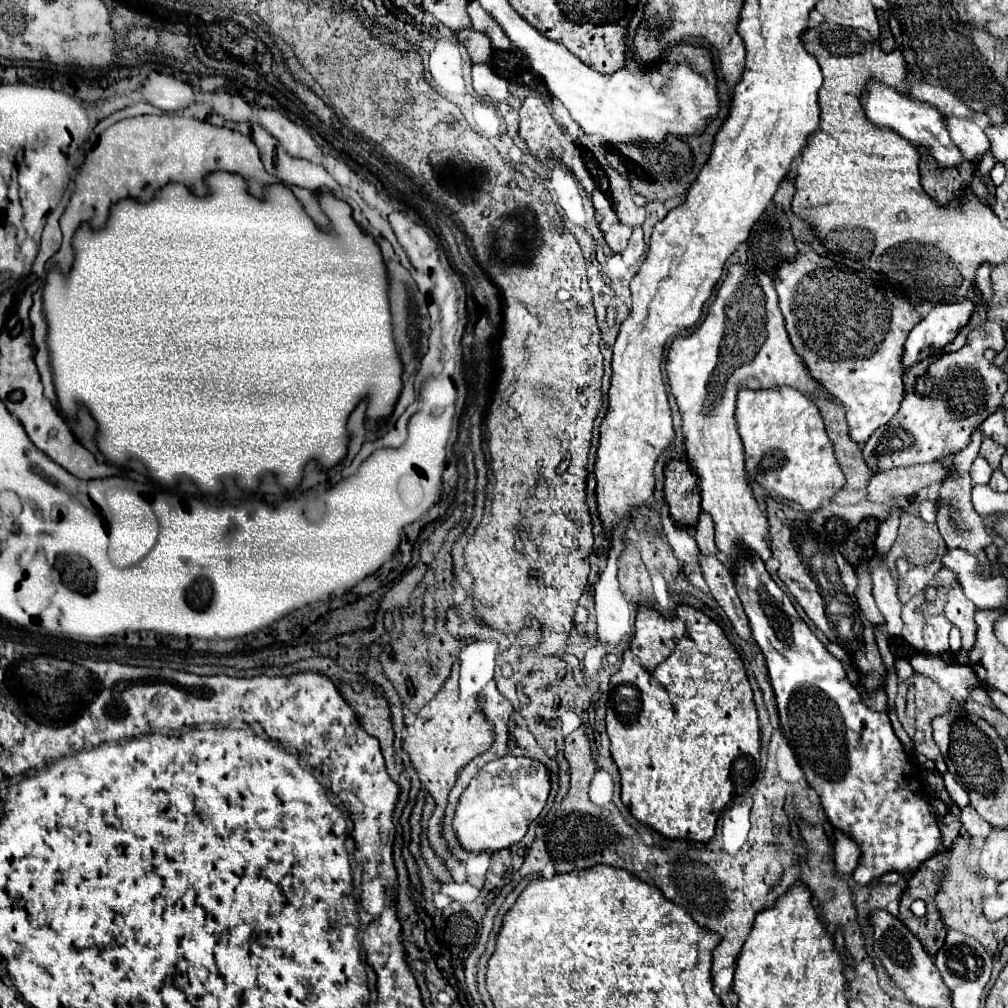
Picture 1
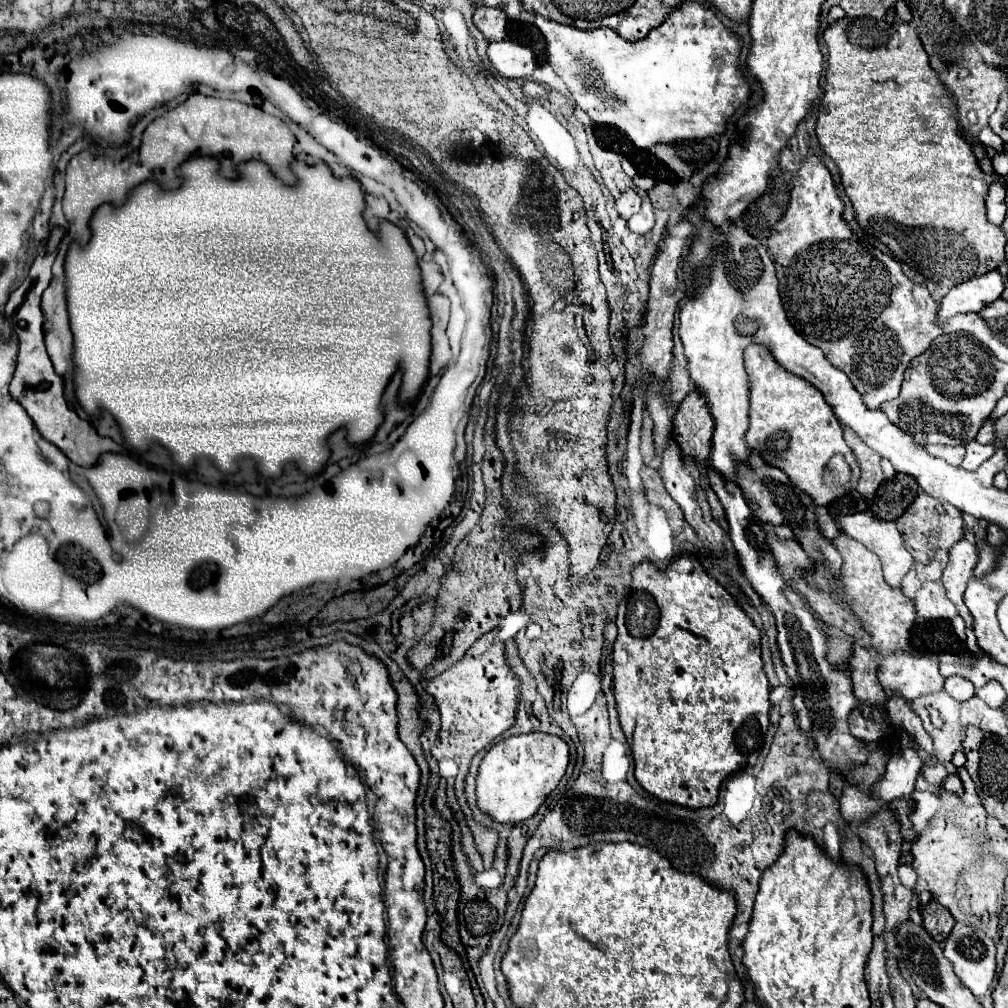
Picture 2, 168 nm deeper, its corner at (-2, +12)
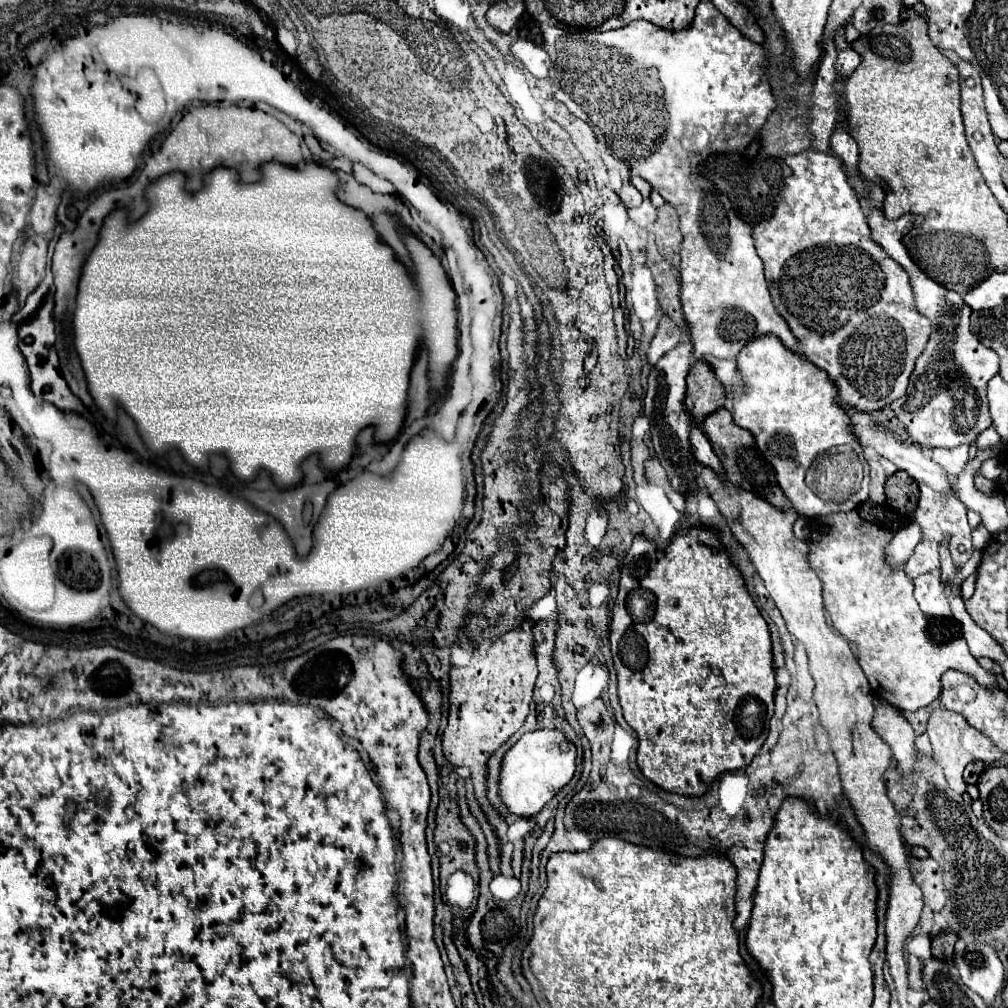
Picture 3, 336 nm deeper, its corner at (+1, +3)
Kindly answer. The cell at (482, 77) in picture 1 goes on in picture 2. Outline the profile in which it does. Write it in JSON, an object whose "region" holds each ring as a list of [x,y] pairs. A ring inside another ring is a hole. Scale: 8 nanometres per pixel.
{"region":[[[513,40],[491,42],[487,54],[495,72],[503,78],[525,78],[537,68],[537,60],[531,48]]]}

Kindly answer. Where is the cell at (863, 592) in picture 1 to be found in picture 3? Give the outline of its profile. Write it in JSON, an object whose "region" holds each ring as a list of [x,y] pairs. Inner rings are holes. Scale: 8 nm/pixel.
{"region":[[[856,511],[850,513],[834,513],[830,517],[810,521],[810,567],[818,573],[822,581],[822,597],[824,597],[824,609],[830,613],[834,629],[854,643],[858,647],[858,661],[868,675],[868,681],[872,685],[874,697],[884,699],[892,707],[900,711],[918,711],[922,707],[928,707],[940,697],[940,677],[950,671],[962,671],[972,676],[978,685],[986,691],[998,689],[996,677],[988,671],[984,671],[978,661],[974,663],[974,657],[970,655],[968,643],[964,637],[950,639],[948,643],[936,645],[928,633],[928,619],[926,615],[918,609],[918,603],[914,601],[914,585],[912,581],[906,579],[904,569],[890,571],[886,569],[886,563],[882,561],[882,545],[890,541],[890,531],[884,527],[878,527],[874,523],[862,521]]]}

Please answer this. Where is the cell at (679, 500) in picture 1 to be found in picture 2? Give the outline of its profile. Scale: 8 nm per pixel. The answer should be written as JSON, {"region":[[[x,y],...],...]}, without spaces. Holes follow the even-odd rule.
{"region":[[[693,390],[681,402],[673,416],[673,436],[681,444],[685,456],[695,458],[701,466],[707,464],[713,436],[713,416],[709,416],[709,406],[701,400],[701,392]]]}

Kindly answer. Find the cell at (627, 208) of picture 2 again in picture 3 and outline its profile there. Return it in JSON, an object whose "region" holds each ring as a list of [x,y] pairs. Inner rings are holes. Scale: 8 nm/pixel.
{"region":[[[626,183],[626,185],[622,185],[622,189],[620,189],[620,199],[622,199],[622,203],[624,203],[624,207],[626,209],[632,209],[632,207],[638,207],[640,203],[642,203],[642,195],[636,191],[636,187],[634,185],[630,185],[630,183]]]}

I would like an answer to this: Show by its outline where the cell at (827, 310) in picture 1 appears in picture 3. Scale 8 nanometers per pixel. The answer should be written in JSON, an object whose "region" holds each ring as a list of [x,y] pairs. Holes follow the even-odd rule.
{"region":[[[802,151],[802,153],[796,153],[796,155],[788,155],[786,159],[788,167],[792,169],[792,175],[786,179],[786,185],[784,185],[784,191],[780,193],[780,199],[778,199],[778,207],[776,207],[776,213],[758,223],[754,227],[754,241],[756,241],[756,251],[758,251],[758,257],[764,261],[764,267],[766,267],[766,281],[768,281],[768,287],[770,287],[770,295],[772,295],[772,301],[778,309],[778,313],[786,319],[788,327],[792,329],[794,337],[798,339],[800,343],[800,349],[804,353],[804,357],[808,361],[812,361],[814,365],[818,365],[820,369],[824,369],[828,373],[828,377],[834,381],[834,385],[838,387],[838,395],[842,397],[842,401],[858,411],[876,411],[876,409],[884,409],[888,407],[892,401],[900,399],[904,393],[906,393],[906,387],[908,387],[908,377],[914,369],[914,361],[922,355],[928,339],[930,339],[930,333],[932,333],[932,323],[916,309],[916,303],[914,303],[914,295],[912,295],[912,289],[910,289],[910,283],[908,283],[908,275],[906,271],[896,263],[892,261],[886,251],[876,245],[870,237],[870,227],[866,223],[866,217],[860,209],[860,203],[852,191],[852,187],[848,185],[846,181],[846,173],[844,173],[844,167],[842,167],[842,161],[834,155],[826,155],[826,153],[820,153],[820,151]]]}

